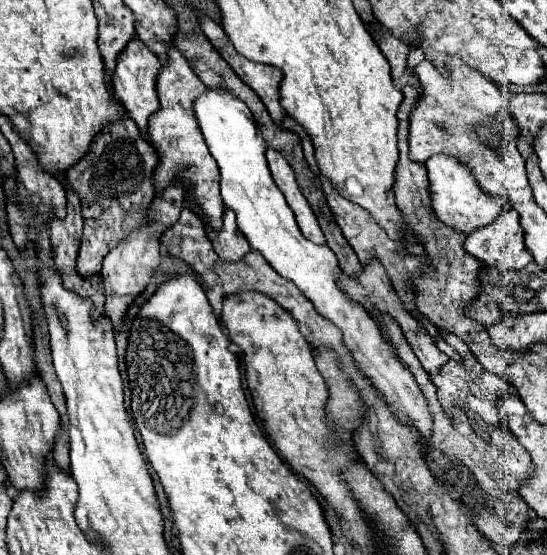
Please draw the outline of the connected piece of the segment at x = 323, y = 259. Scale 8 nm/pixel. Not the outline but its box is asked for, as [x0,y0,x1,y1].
[194,89,432,439]

